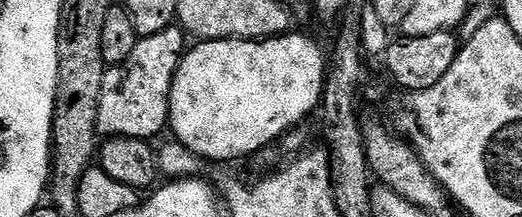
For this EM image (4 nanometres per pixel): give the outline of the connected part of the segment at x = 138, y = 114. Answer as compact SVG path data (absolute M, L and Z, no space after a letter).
M179 27L140 37L129 59L108 68L101 83L101 99L97 107L97 127L104 138L132 137L146 141L155 139L162 129L168 128L173 79L185 52L183 37L184 30Z

